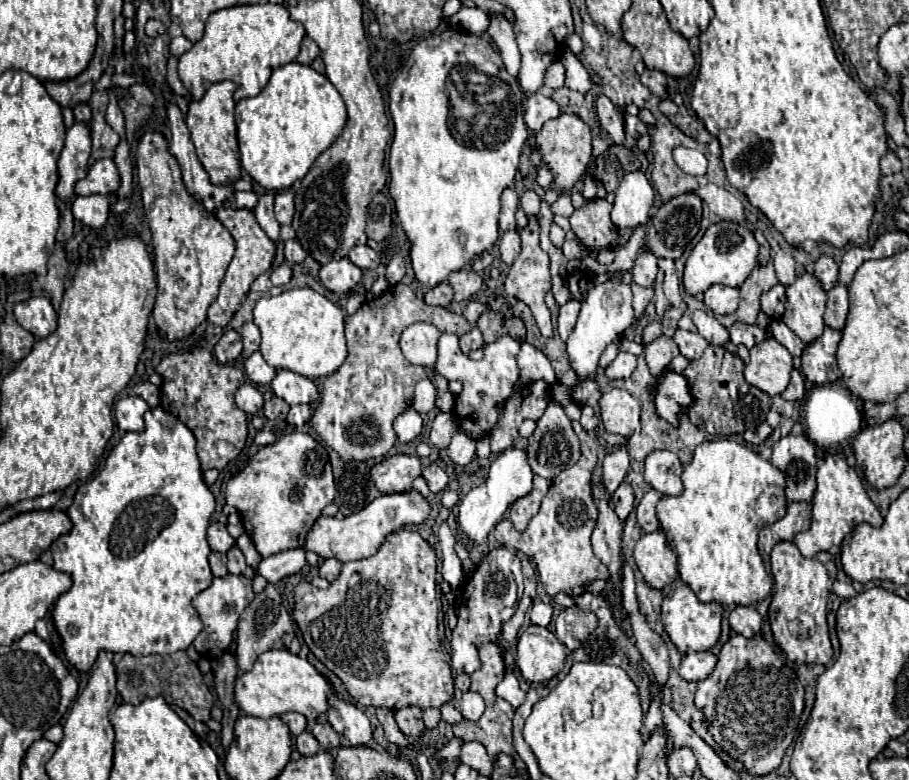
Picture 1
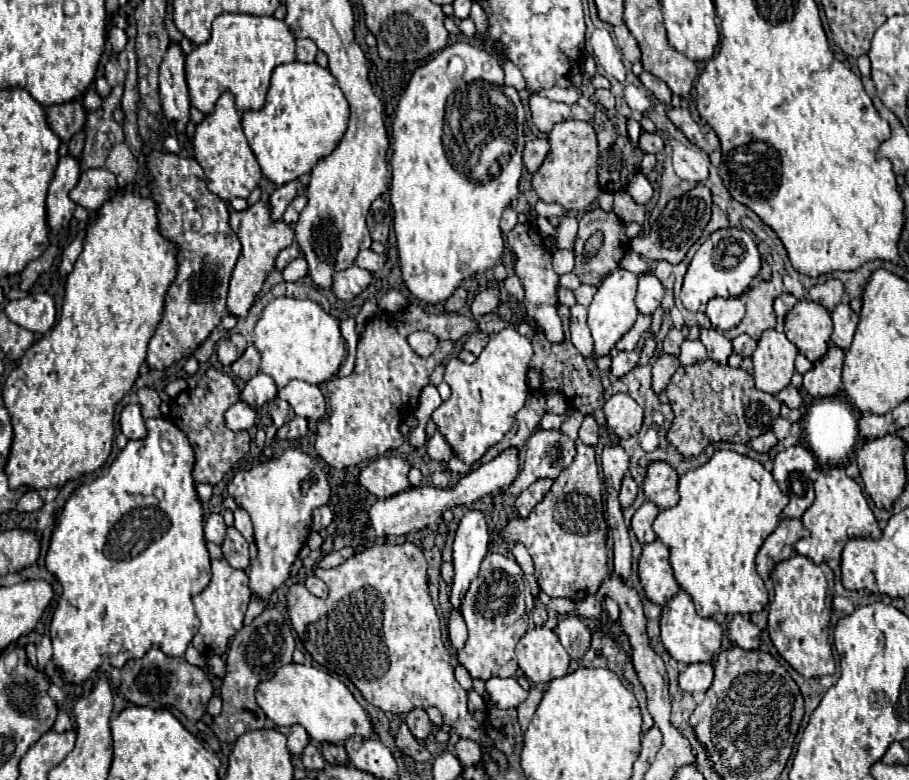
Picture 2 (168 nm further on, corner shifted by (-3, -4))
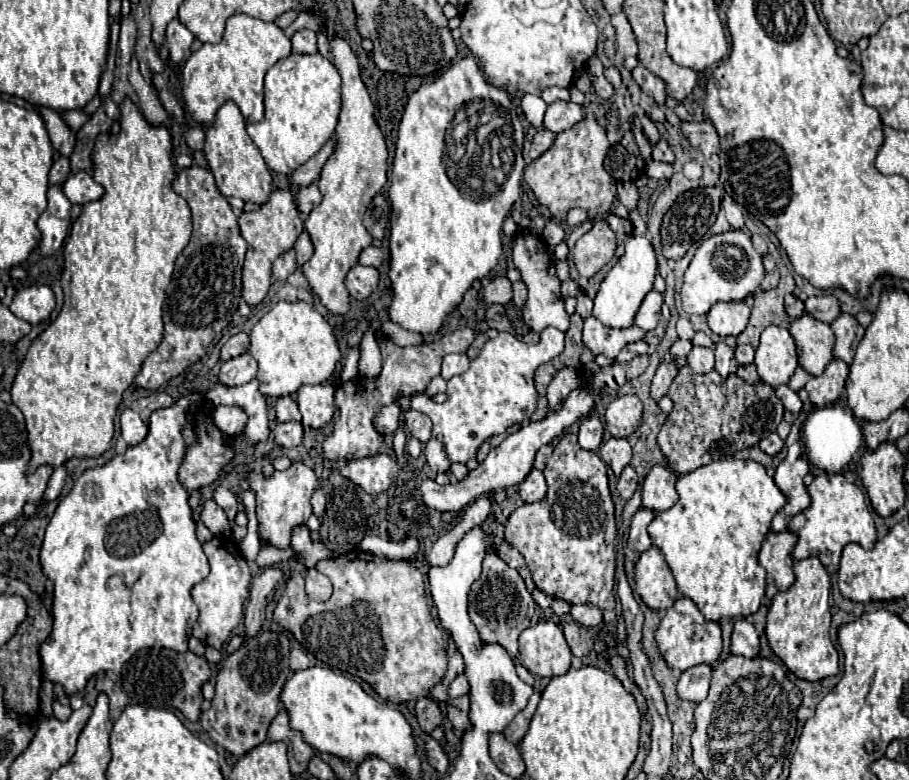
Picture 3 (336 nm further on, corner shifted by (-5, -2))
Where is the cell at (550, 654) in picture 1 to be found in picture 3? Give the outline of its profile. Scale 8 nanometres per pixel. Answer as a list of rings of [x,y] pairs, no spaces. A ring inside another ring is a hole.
[[[553,621],[527,627],[519,635],[519,653],[521,665],[539,677],[565,675],[571,665],[571,649]]]

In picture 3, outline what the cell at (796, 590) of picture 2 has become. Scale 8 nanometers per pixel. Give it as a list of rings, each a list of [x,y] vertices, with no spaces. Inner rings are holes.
[[[817,557],[795,561],[795,583],[787,591],[779,591],[773,597],[773,605],[767,613],[767,639],[777,657],[793,671],[799,679],[821,681],[839,671],[839,657],[829,639],[831,609],[831,577]]]

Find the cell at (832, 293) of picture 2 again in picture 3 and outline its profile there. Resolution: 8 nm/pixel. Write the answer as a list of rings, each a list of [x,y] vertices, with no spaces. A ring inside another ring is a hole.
[[[819,295],[809,297],[805,301],[805,311],[811,313],[815,319],[821,319],[825,323],[831,323],[835,317],[841,315],[841,307],[835,295]]]

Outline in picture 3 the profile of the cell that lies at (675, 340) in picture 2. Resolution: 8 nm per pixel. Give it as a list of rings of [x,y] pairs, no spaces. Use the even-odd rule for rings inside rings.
[[[675,341],[673,345],[671,345],[671,349],[669,349],[669,355],[671,355],[671,359],[675,361],[675,365],[677,367],[683,367],[687,361],[687,353],[691,351],[691,341]]]

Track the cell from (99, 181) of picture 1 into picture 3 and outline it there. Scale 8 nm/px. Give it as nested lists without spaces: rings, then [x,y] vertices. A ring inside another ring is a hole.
[[[77,171],[77,173],[69,175],[69,179],[63,183],[63,193],[67,195],[67,199],[71,203],[85,205],[89,201],[101,199],[105,191],[103,191],[103,187],[99,183],[95,183],[91,173]]]

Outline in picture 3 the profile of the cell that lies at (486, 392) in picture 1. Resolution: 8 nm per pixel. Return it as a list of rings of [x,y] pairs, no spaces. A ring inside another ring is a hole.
[[[547,327],[541,333],[541,341],[535,345],[529,345],[525,341],[519,341],[511,333],[499,333],[495,339],[489,339],[485,343],[485,347],[471,361],[471,367],[465,373],[455,375],[447,381],[447,397],[449,399],[445,403],[439,405],[433,399],[429,399],[427,395],[413,395],[411,397],[411,409],[425,413],[433,421],[433,437],[445,445],[449,461],[467,463],[469,459],[473,459],[477,455],[477,449],[481,447],[481,443],[485,439],[489,439],[491,435],[497,435],[497,433],[505,433],[511,425],[517,425],[525,417],[531,417],[531,413],[535,411],[535,405],[537,405],[533,373],[541,363],[557,357],[563,351],[563,337],[565,335],[559,329]]]

